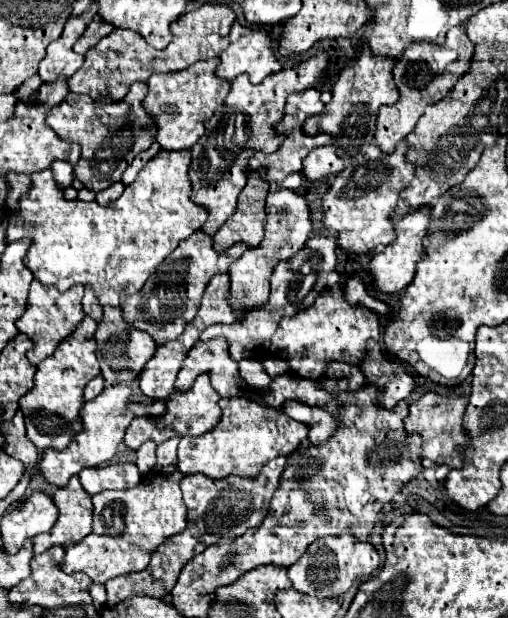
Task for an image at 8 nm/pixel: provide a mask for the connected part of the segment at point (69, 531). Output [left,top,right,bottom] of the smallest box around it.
[32,476,92,554]

